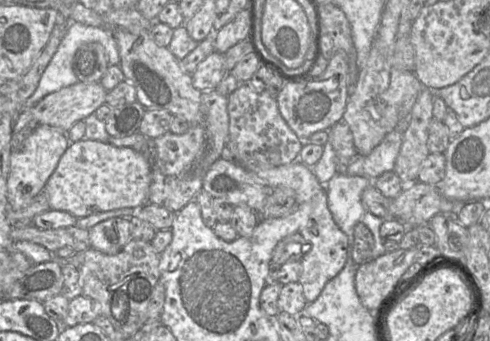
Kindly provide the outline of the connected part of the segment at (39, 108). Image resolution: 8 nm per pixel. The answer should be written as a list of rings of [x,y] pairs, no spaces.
[[[79,81],[42,98],[33,107],[33,115],[37,124],[67,132],[76,122],[83,121],[105,104],[106,94],[100,82]]]

